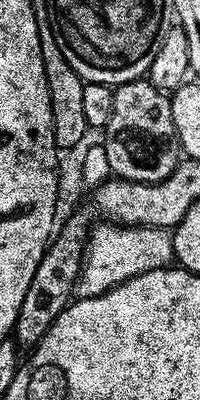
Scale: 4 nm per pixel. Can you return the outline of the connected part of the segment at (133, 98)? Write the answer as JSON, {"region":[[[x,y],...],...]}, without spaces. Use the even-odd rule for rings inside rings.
{"region":[[[147,79],[127,81],[113,88],[114,107],[110,115],[110,123],[102,131],[102,144],[106,149],[107,162],[113,178],[138,183],[158,183],[169,177],[182,160],[180,140],[174,131],[174,111],[172,98],[167,92],[154,87]]]}

